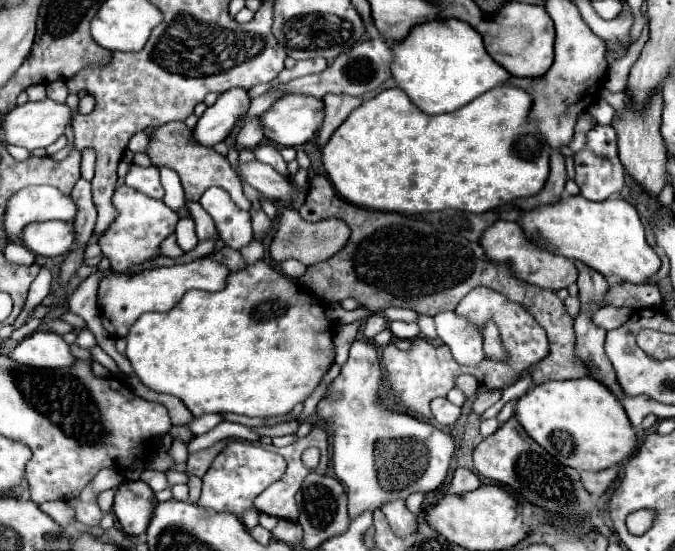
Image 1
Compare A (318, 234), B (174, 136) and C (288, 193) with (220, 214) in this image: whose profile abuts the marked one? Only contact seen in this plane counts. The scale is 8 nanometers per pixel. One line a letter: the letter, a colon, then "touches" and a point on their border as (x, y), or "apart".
A: apart
B: touches (227, 193)
C: apart

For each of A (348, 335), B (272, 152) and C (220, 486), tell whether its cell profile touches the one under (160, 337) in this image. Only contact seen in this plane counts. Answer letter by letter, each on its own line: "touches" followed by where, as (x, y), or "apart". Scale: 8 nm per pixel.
A: touches (333, 344)
B: apart
C: apart

